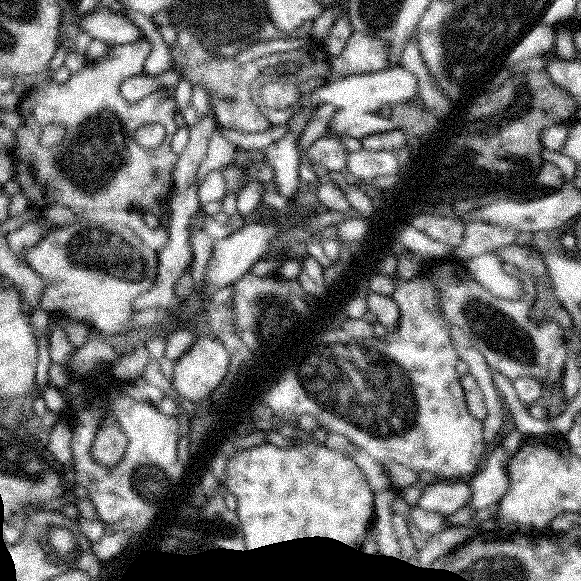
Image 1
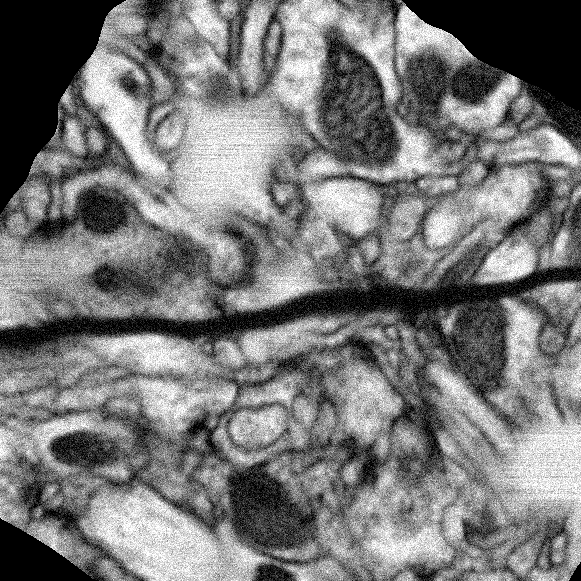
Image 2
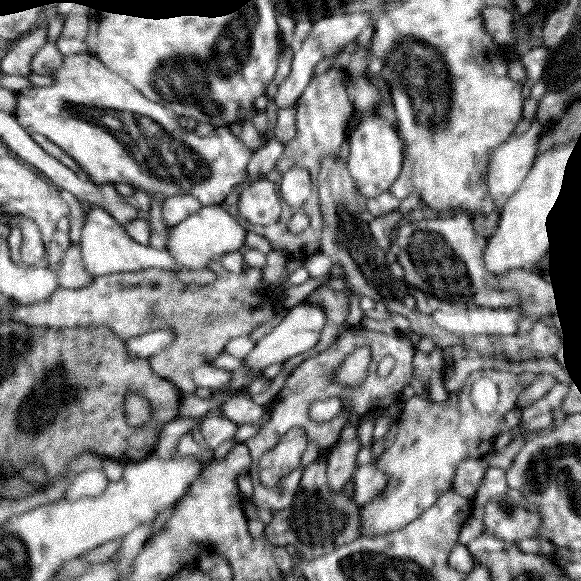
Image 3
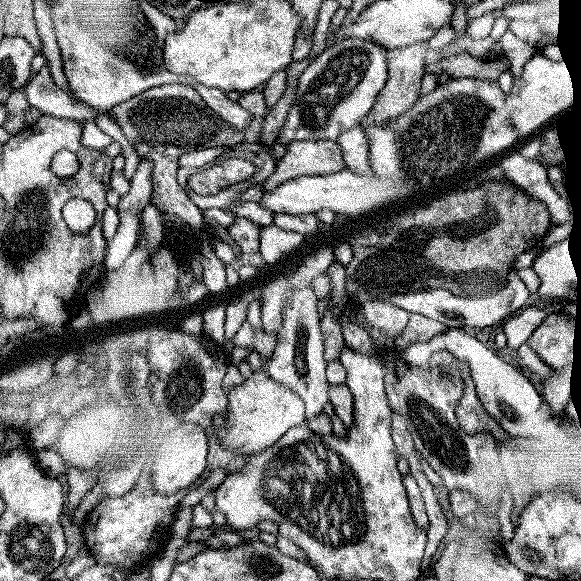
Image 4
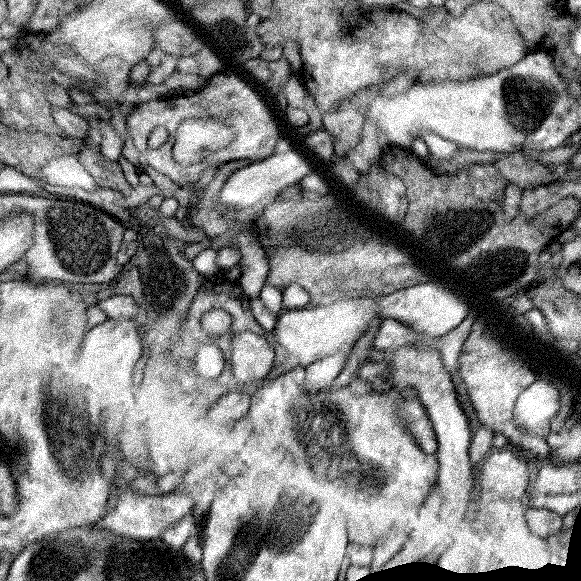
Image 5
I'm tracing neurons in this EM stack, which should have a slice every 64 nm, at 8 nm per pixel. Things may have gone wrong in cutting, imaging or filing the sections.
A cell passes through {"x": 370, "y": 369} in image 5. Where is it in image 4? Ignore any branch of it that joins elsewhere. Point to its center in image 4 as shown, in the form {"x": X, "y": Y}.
{"x": 322, "y": 425}

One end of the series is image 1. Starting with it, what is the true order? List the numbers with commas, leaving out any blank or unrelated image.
1, 4, 2, 3, 5

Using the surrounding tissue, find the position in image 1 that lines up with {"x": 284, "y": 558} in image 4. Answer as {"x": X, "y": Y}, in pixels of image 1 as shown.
{"x": 332, "y": 453}

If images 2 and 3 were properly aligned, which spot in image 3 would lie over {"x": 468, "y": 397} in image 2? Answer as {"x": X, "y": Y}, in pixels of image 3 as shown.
{"x": 468, "y": 315}

